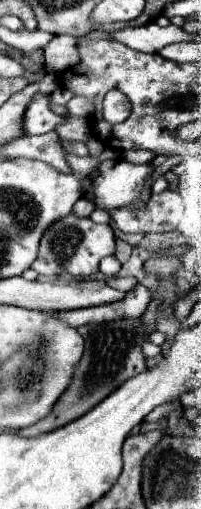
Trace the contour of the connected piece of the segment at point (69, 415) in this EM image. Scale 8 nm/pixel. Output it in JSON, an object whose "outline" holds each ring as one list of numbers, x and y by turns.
{"outline":[[145,316,121,318,121,320,101,322,101,324,85,324,85,326,79,326,79,334,85,340,85,352,79,364,75,366,71,384,55,402,51,414,47,414,45,418,41,418,37,424,29,428,17,430,17,436,25,436,25,438,41,436,77,420,79,416,89,412,93,406,97,406,101,400,105,400,111,392,115,392,123,382,147,370,147,362,143,356,143,340,149,338,149,324,145,322]]}

